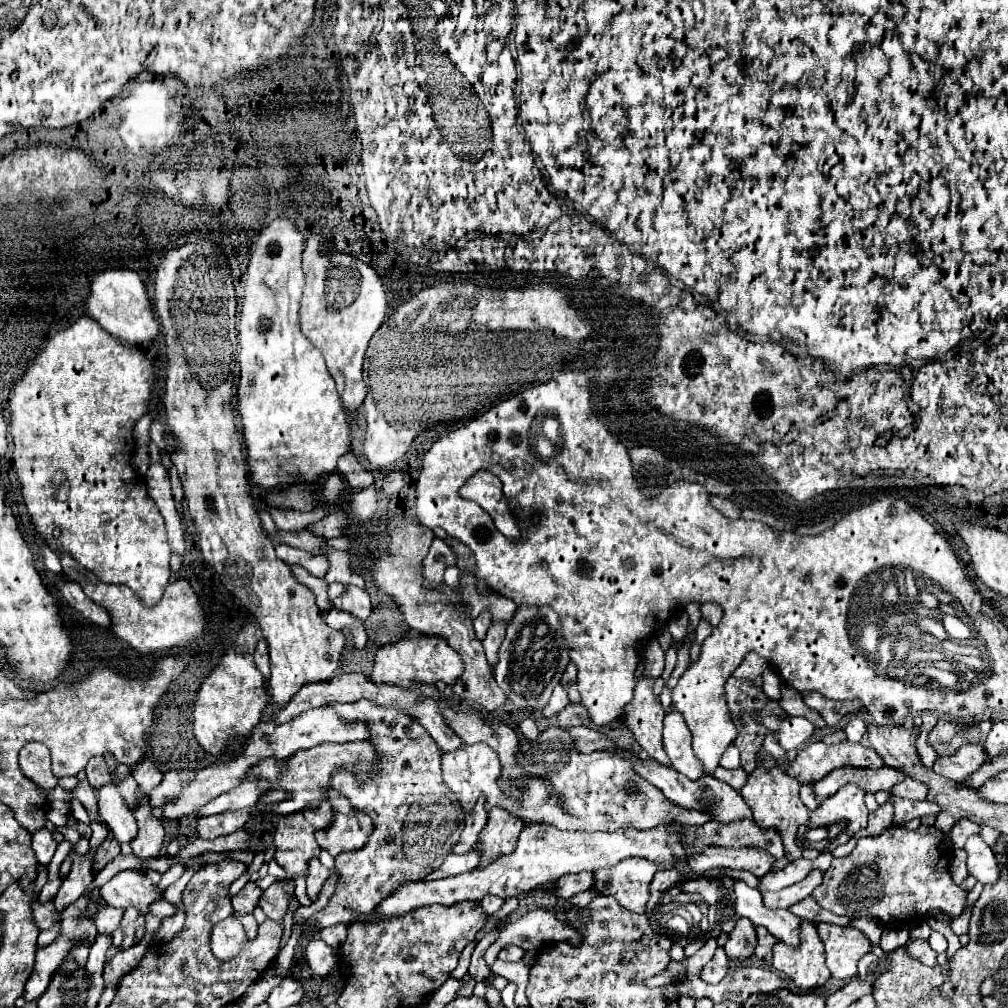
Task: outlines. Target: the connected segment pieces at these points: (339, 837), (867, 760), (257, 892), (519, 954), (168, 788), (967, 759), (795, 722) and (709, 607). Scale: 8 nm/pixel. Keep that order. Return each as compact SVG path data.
M357 812L355 816L343 816L335 814L335 820L327 830L317 832L317 842L323 850L327 850L333 858L341 852L359 850L365 846L365 840L369 840L369 834L373 832L373 822L367 814Z
M811 742L797 752L797 758L789 764L787 774L793 774L793 778L801 784L815 784L841 766L877 770L881 764L881 756L861 744L843 742L837 746L827 746L823 742Z
M249 882L237 896L233 896L233 908L237 914L251 914L255 908L257 908L257 902L261 898L263 890L255 884L255 882Z
M507 946L507 948L503 948L503 950L499 952L497 958L499 958L499 960L505 960L505 962L517 962L517 960L523 958L523 950L521 950L519 946Z
M169 770L163 776L163 782L153 790L153 794L149 796L151 800L151 814L153 818L157 818L159 822L165 820L165 816L161 814L161 806L169 800L169 798L177 798L177 794L181 794L181 772L179 770Z
M961 744L953 756L939 756L935 762L935 772L953 782L961 782L983 766L987 754L981 744Z
M787 716L781 720L779 728L779 744L785 750L797 750L799 744L807 742L815 732L815 726L807 718L791 718Z
M707 602L707 604L701 604L701 618L707 620L711 626L719 624L721 620L721 606L719 604L713 604L713 602Z

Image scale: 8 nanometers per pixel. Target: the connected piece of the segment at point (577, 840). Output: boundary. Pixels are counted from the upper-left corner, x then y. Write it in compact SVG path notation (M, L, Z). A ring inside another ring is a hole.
M737 820L727 826L719 822L705 822L701 826L677 826L669 828L669 824L661 824L651 830L617 830L617 832L563 832L557 830L555 826L547 824L531 824L525 826L517 848L509 856L499 856L493 864L487 868L475 868L473 872L459 874L453 878L443 878L443 880L433 880L433 882L409 882L401 886L393 896L383 900L371 914L359 918L357 922L369 922L373 916L393 916L393 914L407 914L415 910L417 906L425 904L445 904L453 906L463 900L483 900L487 894L495 894L499 898L509 898L509 896L521 896L525 892L531 892L539 886L545 886L551 880L557 880L559 876L567 872L595 872L599 868L611 868L617 862L637 856L645 858L649 862L659 864L661 868L677 868L677 864L685 864L691 854L701 852L705 846L731 846L731 848L761 848L769 852L775 860L783 858L783 842L777 830L763 830L759 828L753 820Z

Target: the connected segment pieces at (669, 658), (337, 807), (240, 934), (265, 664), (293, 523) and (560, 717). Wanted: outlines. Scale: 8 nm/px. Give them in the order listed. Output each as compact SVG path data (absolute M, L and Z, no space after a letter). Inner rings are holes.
M669 648L669 650L665 652L665 670L663 670L663 674L661 674L663 680L669 680L669 674L673 672L675 662L677 662L677 652L675 652L673 648Z
M335 790L329 792L329 802L331 802L331 806L333 806L335 812L343 812L343 814L355 812L355 806L353 806L345 796L341 796L341 794L335 792Z
M231 916L213 928L211 950L213 950L215 958L229 960L241 952L241 946L245 946L245 940L249 940L249 938L247 938L241 922L235 916Z
M261 638L261 640L257 642L255 662L257 662L257 668L261 670L261 674L263 674L265 678L269 678L269 654L267 654L267 642L265 642L265 638Z
M318 507L311 512L299 512L299 510L277 510L277 508L271 508L271 518L275 522L275 526L283 532L301 532L305 530L311 522L317 522L321 520L327 512L323 508Z
M567 704L557 714L557 722L559 722L561 728L569 728L569 726L593 726L587 710L581 704Z

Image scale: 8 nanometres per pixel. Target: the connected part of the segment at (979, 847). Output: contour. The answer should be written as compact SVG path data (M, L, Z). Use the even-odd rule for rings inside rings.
M969 836L967 844L967 870L981 884L993 884L999 878L999 866L991 848L981 840L981 836Z

